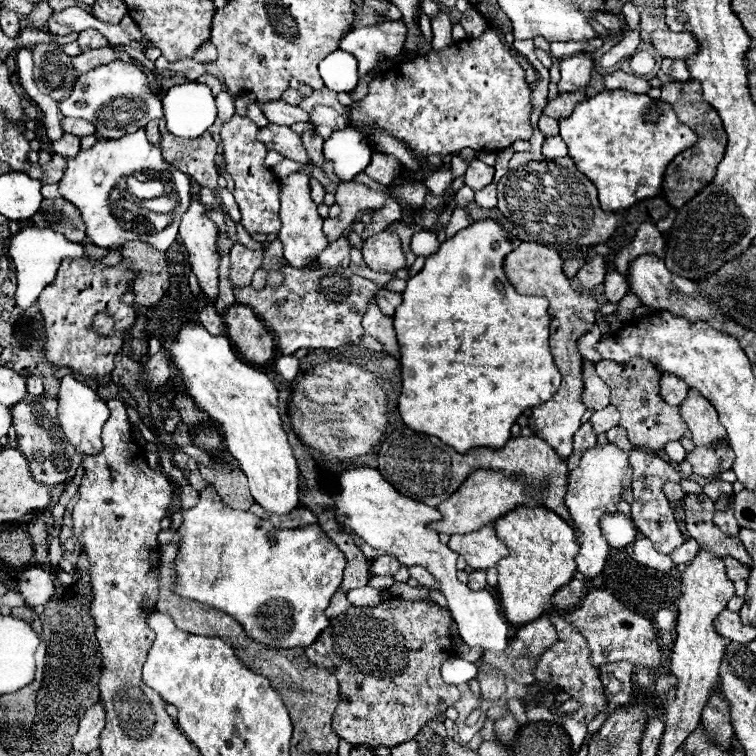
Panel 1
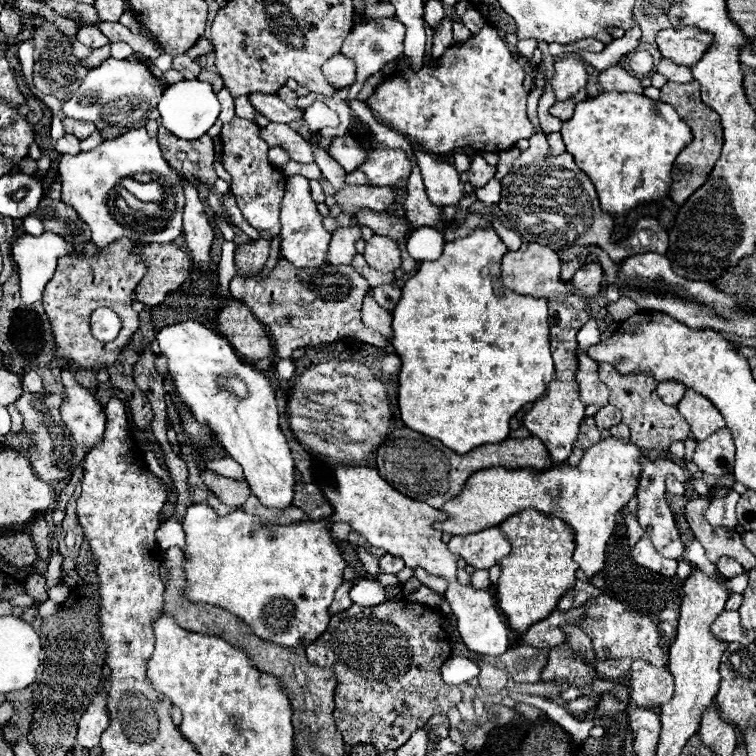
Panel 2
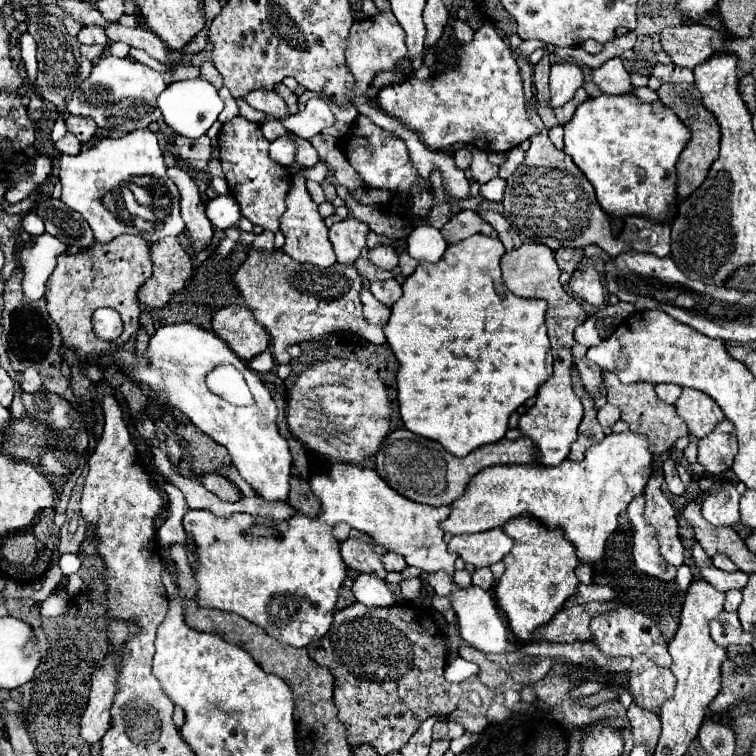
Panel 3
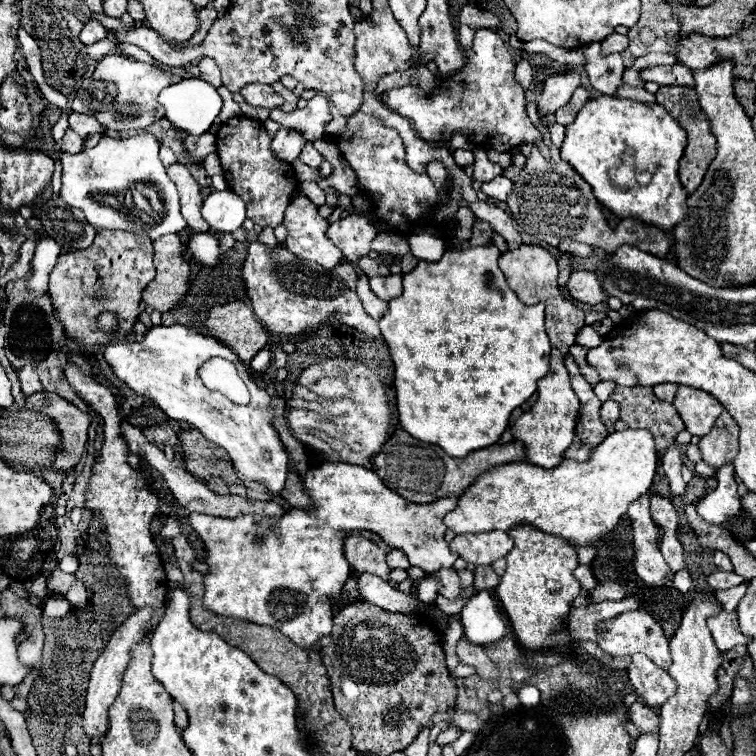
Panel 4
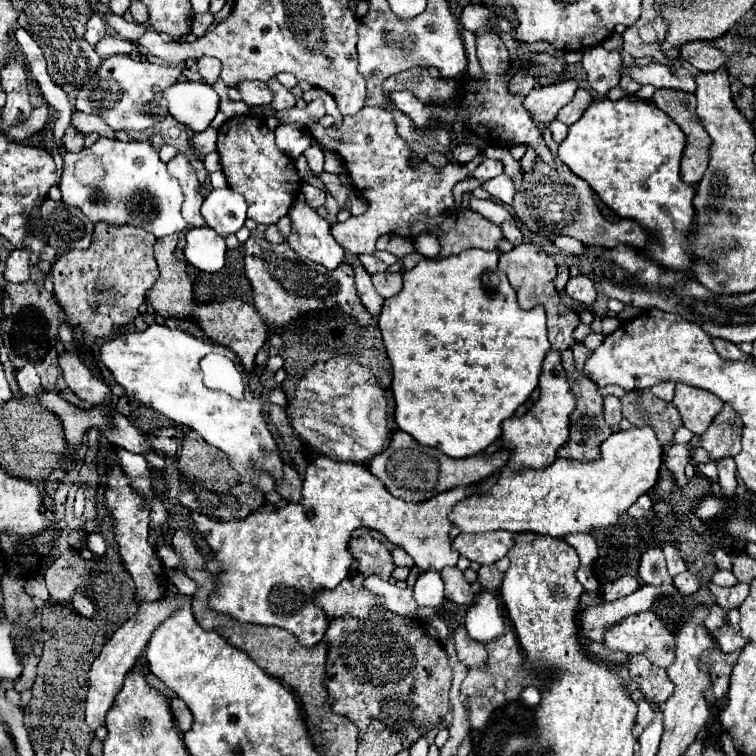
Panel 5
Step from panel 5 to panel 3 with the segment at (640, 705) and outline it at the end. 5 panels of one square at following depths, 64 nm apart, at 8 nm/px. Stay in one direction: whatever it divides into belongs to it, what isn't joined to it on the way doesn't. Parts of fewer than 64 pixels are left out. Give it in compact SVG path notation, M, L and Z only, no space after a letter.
M632 704L626 712L630 724L632 724L632 734L634 734L634 744L644 744L648 748L654 748L660 736L660 718L652 710L644 710L636 704Z

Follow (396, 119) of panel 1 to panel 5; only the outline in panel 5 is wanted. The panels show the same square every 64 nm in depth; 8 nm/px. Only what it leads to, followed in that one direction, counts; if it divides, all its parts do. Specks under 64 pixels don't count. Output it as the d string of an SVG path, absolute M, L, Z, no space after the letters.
M482 30L476 34L476 56L482 68L484 78L470 78L468 74L464 74L458 80L458 94L456 98L448 100L448 102L422 102L418 100L410 90L394 90L388 92L390 102L394 104L394 108L398 108L400 112L404 112L418 130L428 130L432 126L444 126L444 128L452 128L456 122L462 122L466 128L470 128L478 138L486 140L492 146L498 148L508 148L514 144L526 144L532 146L536 150L536 154L552 168L556 168L554 164L554 156L548 150L548 146L542 140L542 132L536 128L536 124L530 118L530 112L524 108L524 96L522 94L514 94L508 90L508 64L510 64L510 56L506 46L502 44L500 36L496 36L490 30Z

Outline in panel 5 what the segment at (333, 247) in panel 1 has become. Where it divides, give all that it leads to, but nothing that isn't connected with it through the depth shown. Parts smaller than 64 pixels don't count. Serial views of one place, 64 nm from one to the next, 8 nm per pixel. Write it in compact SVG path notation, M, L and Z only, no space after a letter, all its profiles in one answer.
M366 106L354 116L344 116L340 128L326 128L320 144L342 156L356 190L360 190L360 194L368 200L368 210L364 214L348 218L346 222L336 222L330 228L334 240L344 246L348 254L372 254L376 240L384 234L404 236L408 240L414 240L420 234L436 236L442 250L434 260L460 254L470 248L500 252L496 244L504 236L496 224L484 220L472 210L450 212L450 208L454 208L452 188L460 180L468 178L468 170L460 164L446 164L440 172L436 172L428 162L420 162L416 168L412 168L408 164L410 150L398 136L390 112L376 106Z

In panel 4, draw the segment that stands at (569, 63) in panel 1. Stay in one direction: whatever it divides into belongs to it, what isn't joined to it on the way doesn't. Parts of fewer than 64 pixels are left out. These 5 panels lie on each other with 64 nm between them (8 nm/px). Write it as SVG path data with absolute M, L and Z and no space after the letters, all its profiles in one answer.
M570 70L570 72L552 72L548 76L548 84L544 86L544 90L540 94L536 92L528 92L528 100L536 102L536 108L540 110L540 114L554 114L558 108L566 106L572 98L572 92L580 86L580 76Z

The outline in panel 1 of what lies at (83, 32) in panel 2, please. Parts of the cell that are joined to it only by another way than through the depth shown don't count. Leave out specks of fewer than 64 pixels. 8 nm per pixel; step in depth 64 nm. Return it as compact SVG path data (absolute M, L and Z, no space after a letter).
M84 30L78 36L78 46L82 50L92 50L92 48L100 48L100 46L104 48L104 44L108 44L106 38L100 32L96 32L96 30Z

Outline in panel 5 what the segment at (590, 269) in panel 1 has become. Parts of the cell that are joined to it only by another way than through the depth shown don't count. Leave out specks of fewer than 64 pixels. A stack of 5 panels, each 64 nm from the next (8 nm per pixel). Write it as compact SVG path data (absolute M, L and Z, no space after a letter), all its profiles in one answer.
M580 274L580 276L572 276L566 284L566 292L582 302L582 304L592 304L596 298L598 298L598 290L596 290L596 282L586 276L586 274Z

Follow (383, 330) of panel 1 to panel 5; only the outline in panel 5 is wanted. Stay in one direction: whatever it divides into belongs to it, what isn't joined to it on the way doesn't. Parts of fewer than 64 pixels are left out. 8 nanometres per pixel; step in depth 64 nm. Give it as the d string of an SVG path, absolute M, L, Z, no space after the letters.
M352 260L352 266L354 266L354 272L356 272L356 288L358 288L358 296L362 300L362 304L366 306L366 310L378 318L378 314L382 312L382 306L384 306L384 300L376 294L372 282L370 282L370 274L364 272L364 268L360 266L358 260Z

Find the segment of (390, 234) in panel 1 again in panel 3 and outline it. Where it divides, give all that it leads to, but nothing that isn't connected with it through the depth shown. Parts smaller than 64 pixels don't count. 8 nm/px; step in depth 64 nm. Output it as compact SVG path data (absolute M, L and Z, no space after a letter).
M378 244L378 246L374 246L374 248L368 250L368 260L376 268L394 270L398 266L398 252L396 252L396 248L392 248L388 244Z

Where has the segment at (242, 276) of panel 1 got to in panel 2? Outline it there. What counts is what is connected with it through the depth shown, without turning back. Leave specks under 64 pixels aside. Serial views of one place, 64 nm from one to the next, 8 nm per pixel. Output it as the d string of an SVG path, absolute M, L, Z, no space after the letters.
M264 238L250 244L236 246L236 252L234 252L236 272L240 276L254 276L266 264L268 252L270 252L270 240L264 240Z

